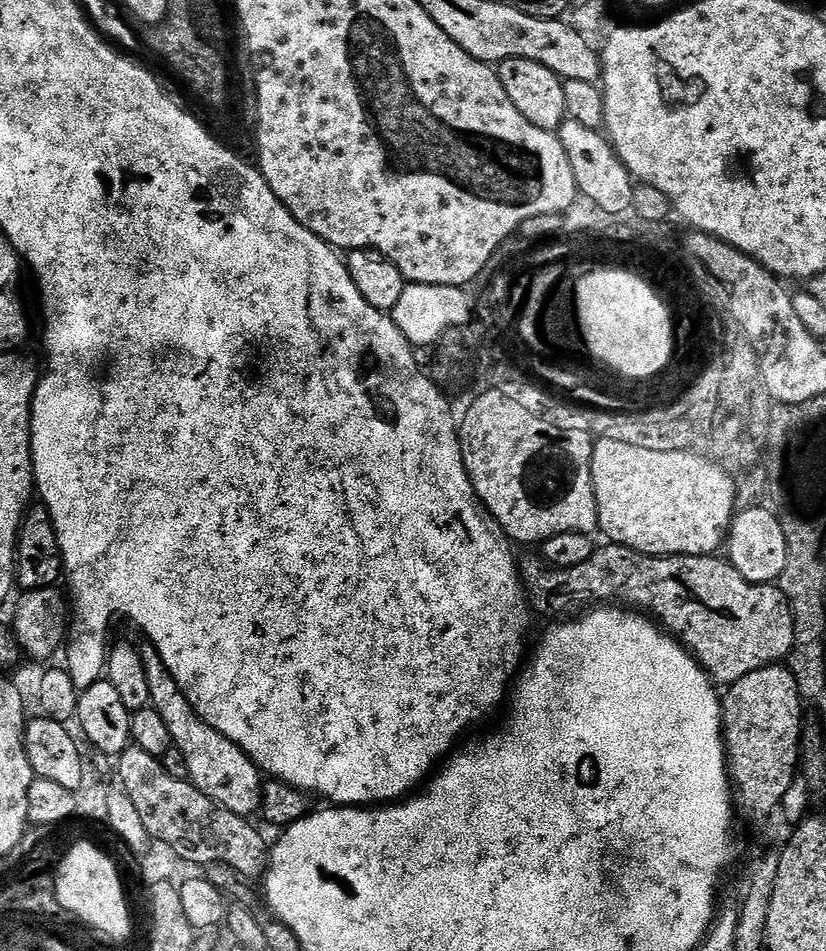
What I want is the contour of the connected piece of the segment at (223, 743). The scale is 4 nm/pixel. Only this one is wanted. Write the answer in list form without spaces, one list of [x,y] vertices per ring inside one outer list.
[[[153,659],[153,664],[151,662],[147,665],[147,672],[150,707],[159,714],[162,722],[166,722],[166,730],[170,730],[173,745],[180,748],[188,767],[187,779],[198,790],[202,790],[202,794],[206,794],[226,810],[245,818],[251,817],[251,812],[255,813],[260,807],[262,791],[262,773],[255,762],[237,744],[230,742],[230,738],[211,728],[204,719],[196,715],[162,661]]]

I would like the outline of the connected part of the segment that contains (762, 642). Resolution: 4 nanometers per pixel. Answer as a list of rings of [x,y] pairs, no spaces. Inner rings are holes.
[[[608,542],[605,545],[605,548],[604,545],[597,547],[596,553],[593,556],[586,558],[586,562],[582,562],[580,566],[574,566],[573,568],[551,567],[539,555],[536,555],[537,557],[528,556],[525,560],[521,559],[519,561],[520,574],[531,603],[537,609],[540,607],[544,612],[560,612],[563,608],[570,607],[571,604],[584,604],[593,596],[596,602],[619,602],[621,605],[631,606],[633,609],[647,614],[649,617],[655,618],[671,635],[677,637],[680,643],[695,656],[698,663],[700,663],[700,667],[708,673],[709,677],[717,685],[721,684],[720,686],[727,686],[738,682],[742,678],[746,678],[746,674],[750,674],[759,668],[765,668],[767,664],[787,661],[794,646],[794,634],[796,633],[794,630],[794,614],[788,604],[788,599],[784,596],[784,592],[775,583],[752,584],[738,572],[733,564],[724,558],[719,560],[721,557],[716,554],[711,556],[647,556],[641,552],[635,552],[633,548],[624,548],[621,544]]]

